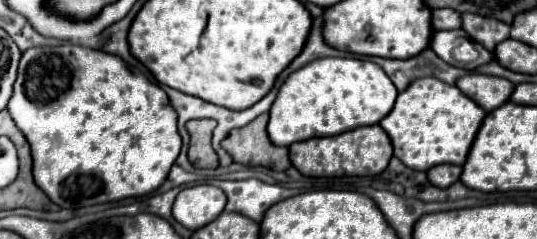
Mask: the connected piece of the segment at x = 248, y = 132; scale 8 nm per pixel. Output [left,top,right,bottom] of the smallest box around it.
[222,114,290,170]

